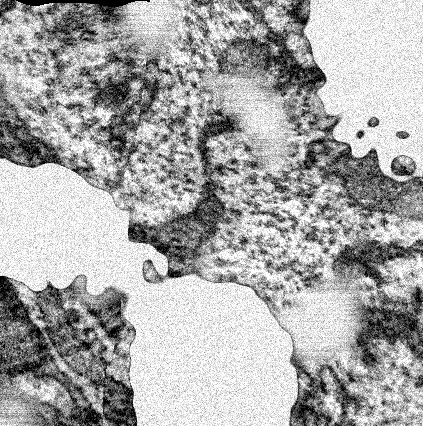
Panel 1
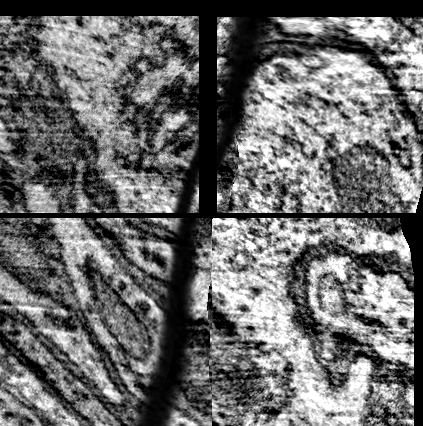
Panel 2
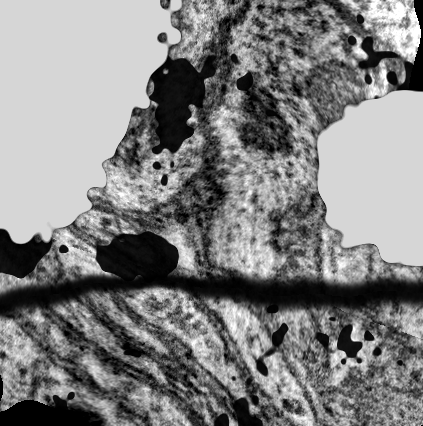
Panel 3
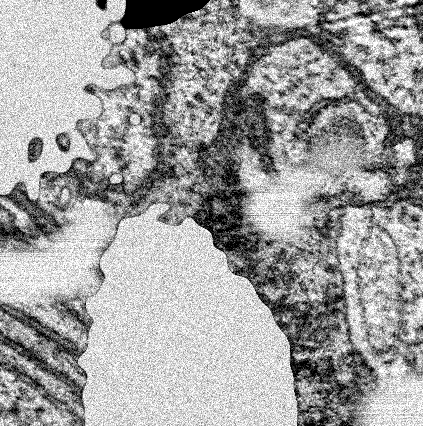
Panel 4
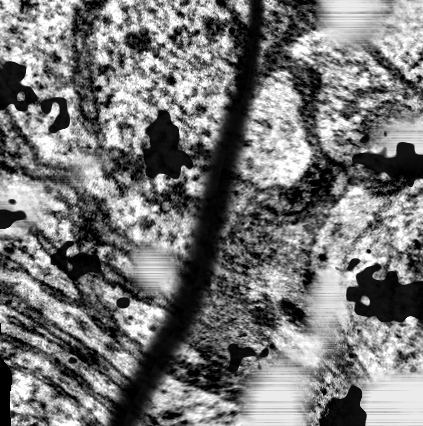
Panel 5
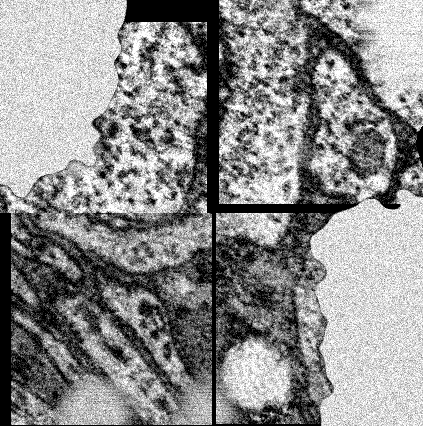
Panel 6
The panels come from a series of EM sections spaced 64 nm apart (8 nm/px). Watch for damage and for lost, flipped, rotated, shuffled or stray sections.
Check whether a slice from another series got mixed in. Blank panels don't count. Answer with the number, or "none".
none

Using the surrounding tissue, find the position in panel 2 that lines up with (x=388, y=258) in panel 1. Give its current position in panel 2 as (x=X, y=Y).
(x=363, y=279)

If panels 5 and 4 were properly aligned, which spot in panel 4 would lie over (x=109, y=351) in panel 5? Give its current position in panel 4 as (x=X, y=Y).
(x=64, y=323)

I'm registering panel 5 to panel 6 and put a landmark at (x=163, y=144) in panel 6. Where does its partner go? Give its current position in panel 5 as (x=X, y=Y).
(x=221, y=100)

